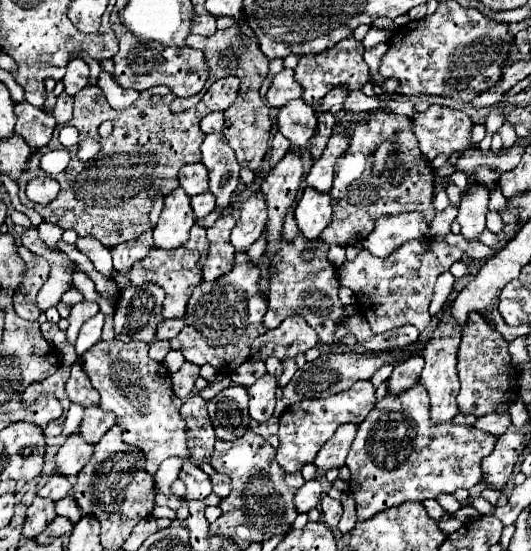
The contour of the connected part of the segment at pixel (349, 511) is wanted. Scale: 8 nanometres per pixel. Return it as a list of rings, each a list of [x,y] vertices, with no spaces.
[[[344,491],[342,493],[342,505],[344,505],[344,515],[342,515],[340,523],[338,523],[338,531],[342,535],[346,535],[356,525],[356,509],[354,509],[354,499],[350,497],[350,491]]]

